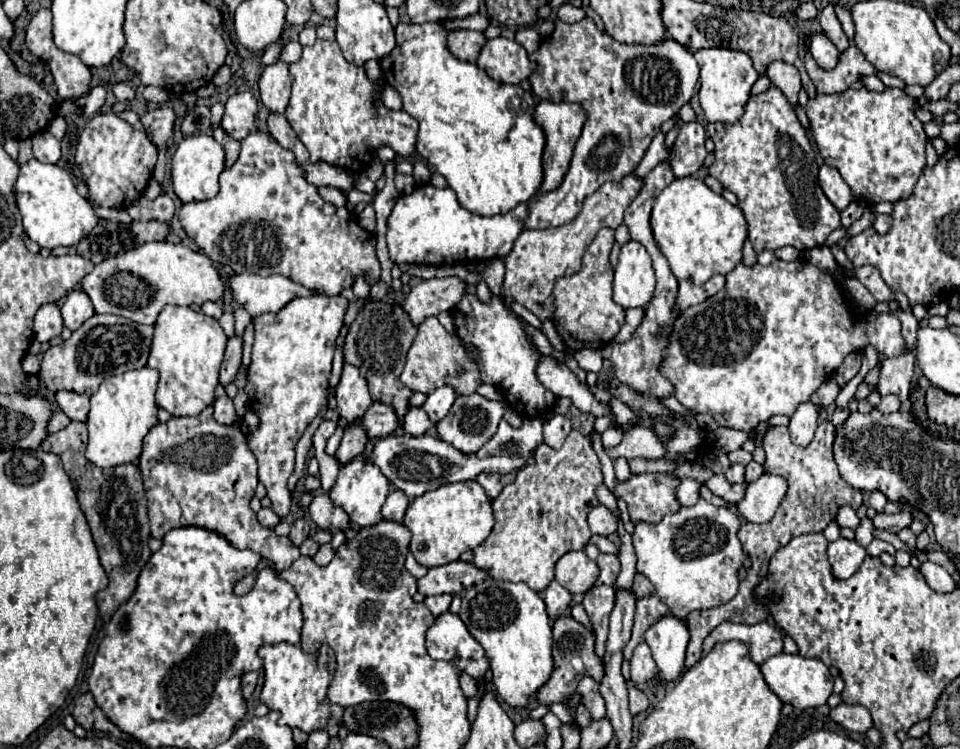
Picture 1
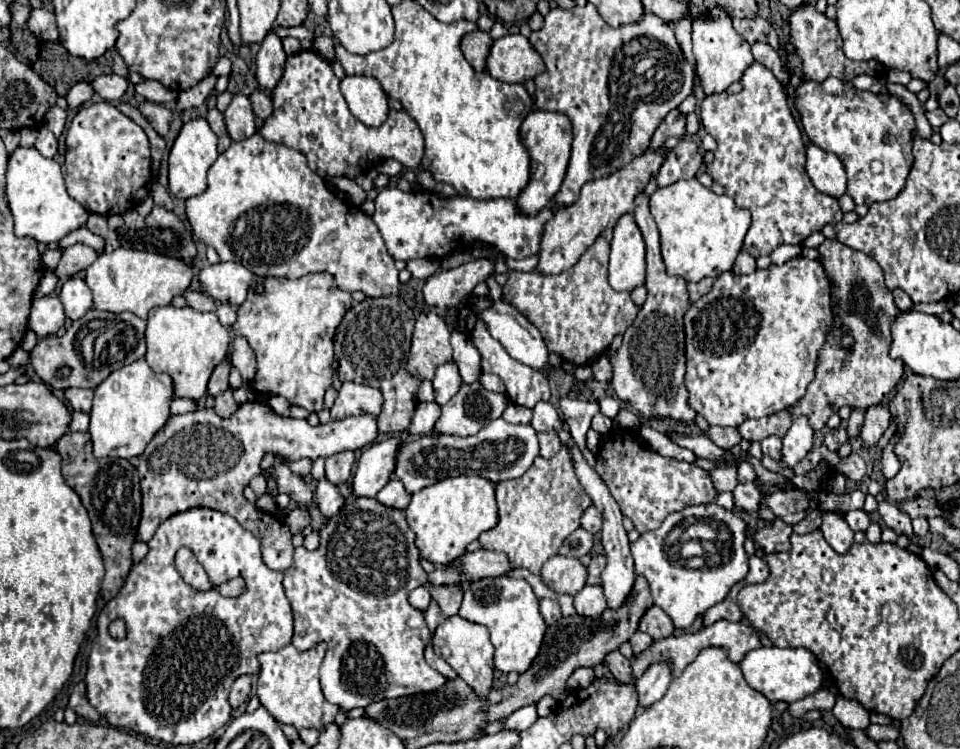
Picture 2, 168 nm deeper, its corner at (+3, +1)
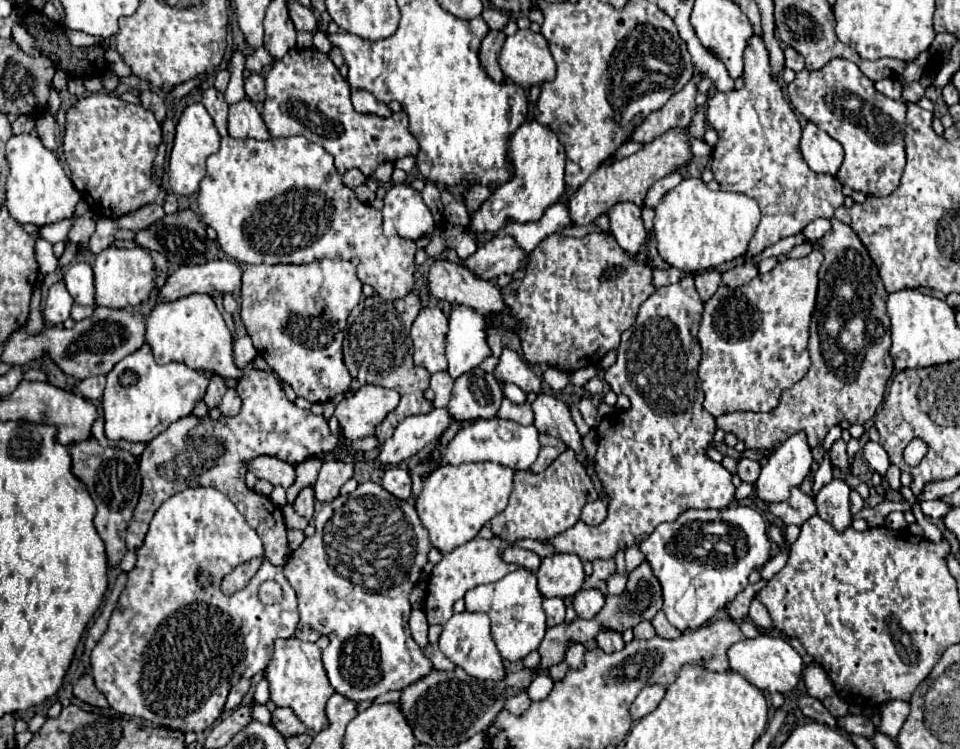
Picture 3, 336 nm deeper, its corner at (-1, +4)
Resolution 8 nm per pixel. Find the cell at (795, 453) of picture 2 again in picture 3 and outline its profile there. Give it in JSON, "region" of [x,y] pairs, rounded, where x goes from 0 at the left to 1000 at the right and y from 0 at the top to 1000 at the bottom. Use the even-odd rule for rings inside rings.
{"region":[[[838,578],[825,581],[810,602],[804,605],[800,621],[794,623],[794,632],[788,650],[788,664],[796,672],[813,672],[823,664],[823,653],[831,650],[846,623],[846,602],[838,586]]]}

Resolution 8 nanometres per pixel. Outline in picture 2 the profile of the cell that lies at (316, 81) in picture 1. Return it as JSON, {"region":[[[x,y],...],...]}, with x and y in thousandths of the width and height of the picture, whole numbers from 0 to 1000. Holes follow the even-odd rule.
{"region":[[[313,67],[300,75],[296,101],[283,120],[283,136],[285,152],[275,163],[271,179],[279,190],[315,203],[331,235],[371,238],[402,211],[413,211],[423,224],[433,227],[442,208],[442,182],[421,147],[406,147],[404,160],[394,171],[371,160],[354,123],[354,107],[348,101],[344,83],[327,67]]]}

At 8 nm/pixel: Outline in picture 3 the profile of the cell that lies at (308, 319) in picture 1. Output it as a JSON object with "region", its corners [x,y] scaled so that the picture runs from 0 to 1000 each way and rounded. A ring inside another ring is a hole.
{"region":[[[333,346],[315,354],[256,354],[250,399],[250,421],[265,463],[310,530],[323,538],[340,538],[365,517],[367,501],[358,487],[356,458],[363,418],[377,399],[377,378],[365,348]]]}

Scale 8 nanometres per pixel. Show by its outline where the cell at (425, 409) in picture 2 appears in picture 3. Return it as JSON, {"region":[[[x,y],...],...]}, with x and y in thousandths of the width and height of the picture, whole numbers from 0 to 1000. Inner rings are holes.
{"region":[[[467,495],[452,498],[448,506],[448,519],[454,525],[452,530],[452,543],[465,543],[469,535],[469,522],[471,522],[473,506],[469,503]]]}

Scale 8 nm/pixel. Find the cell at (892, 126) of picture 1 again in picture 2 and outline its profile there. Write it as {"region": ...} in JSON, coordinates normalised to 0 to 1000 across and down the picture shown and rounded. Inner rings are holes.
{"region":[[[863,104],[856,112],[852,109],[838,109],[829,120],[827,142],[833,150],[833,163],[838,176],[842,179],[844,190],[850,192],[854,200],[869,203],[875,216],[881,224],[883,232],[883,254],[881,259],[888,262],[892,272],[910,272],[910,270],[921,270],[933,264],[944,248],[944,238],[950,224],[950,184],[952,184],[952,152],[950,147],[938,136],[929,126],[908,126],[908,123],[898,123],[892,120],[885,109],[875,109],[873,104]],[[915,214],[919,216],[919,230],[910,232],[906,219]]]}

